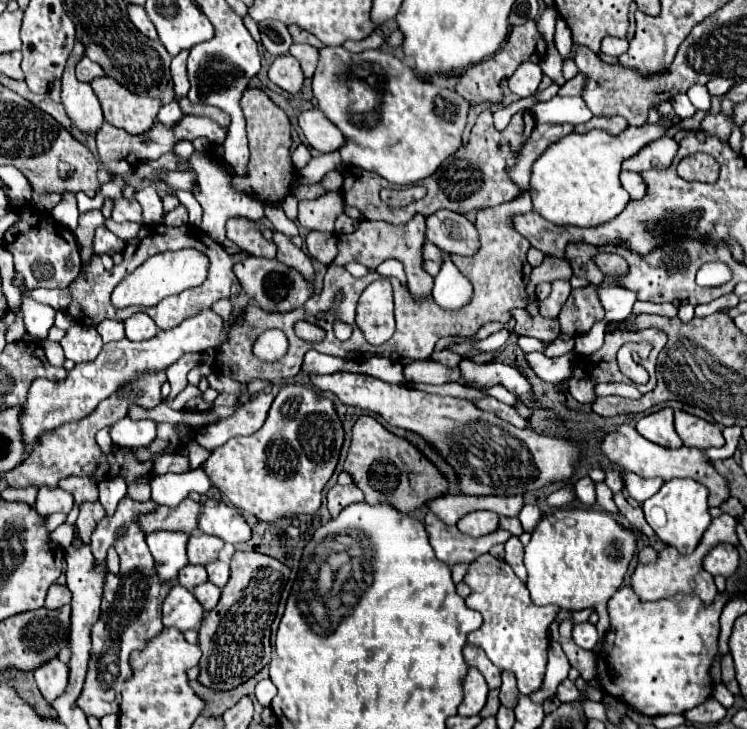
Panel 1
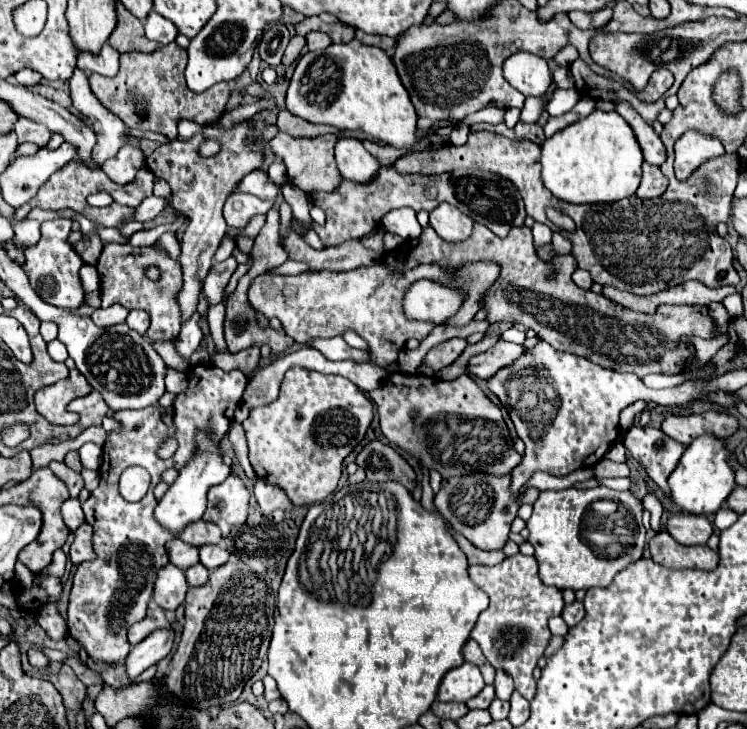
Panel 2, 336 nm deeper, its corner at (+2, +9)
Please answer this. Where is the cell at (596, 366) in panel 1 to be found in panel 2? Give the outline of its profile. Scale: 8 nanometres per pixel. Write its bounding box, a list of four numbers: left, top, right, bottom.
[392,223,714,379]

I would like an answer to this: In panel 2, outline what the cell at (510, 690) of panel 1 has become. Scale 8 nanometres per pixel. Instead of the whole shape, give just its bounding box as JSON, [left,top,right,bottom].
[494,671,514,701]

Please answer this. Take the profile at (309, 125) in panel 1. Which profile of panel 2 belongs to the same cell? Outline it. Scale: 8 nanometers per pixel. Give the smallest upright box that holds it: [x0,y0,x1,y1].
[336,137,382,183]

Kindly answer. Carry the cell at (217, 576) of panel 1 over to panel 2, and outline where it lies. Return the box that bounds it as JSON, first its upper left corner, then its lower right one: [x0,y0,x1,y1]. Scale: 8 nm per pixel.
[200,545,230,571]

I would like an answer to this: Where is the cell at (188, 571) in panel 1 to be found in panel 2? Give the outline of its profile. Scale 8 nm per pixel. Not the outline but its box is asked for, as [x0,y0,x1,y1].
[166,539,198,571]

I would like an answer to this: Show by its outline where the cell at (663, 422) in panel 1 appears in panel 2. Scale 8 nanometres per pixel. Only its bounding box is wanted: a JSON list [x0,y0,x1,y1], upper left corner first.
[626,427,684,497]

